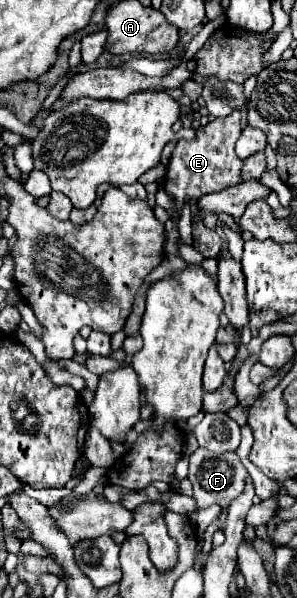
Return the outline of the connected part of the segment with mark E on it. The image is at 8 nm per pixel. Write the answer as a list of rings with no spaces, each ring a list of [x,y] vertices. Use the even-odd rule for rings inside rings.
[[[234,111],[228,117],[214,119],[206,127],[200,127],[192,141],[180,139],[176,143],[170,163],[168,163],[164,189],[176,197],[178,209],[182,209],[186,201],[194,201],[206,193],[222,191],[242,181],[240,179],[242,161],[238,161],[234,153],[234,143],[238,141],[240,131],[242,131],[242,117],[240,117],[240,111]]]

